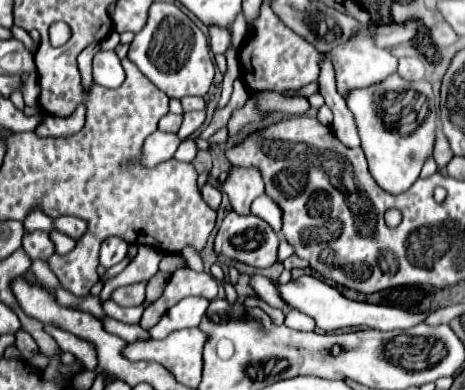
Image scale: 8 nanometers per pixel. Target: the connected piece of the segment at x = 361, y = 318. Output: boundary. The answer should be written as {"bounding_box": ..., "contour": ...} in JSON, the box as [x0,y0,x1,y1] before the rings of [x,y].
{"bounding_box":[278,275,428,331],"contour":[[[304,275],[296,281],[290,281],[286,285],[278,285],[280,297],[294,309],[310,315],[316,325],[324,331],[332,329],[342,329],[342,327],[370,327],[370,329],[380,329],[380,331],[392,331],[392,329],[410,329],[418,323],[422,323],[428,313],[410,313],[400,307],[390,307],[390,305],[372,305],[372,303],[362,303],[362,301],[350,301],[346,299],[336,287]]]}

